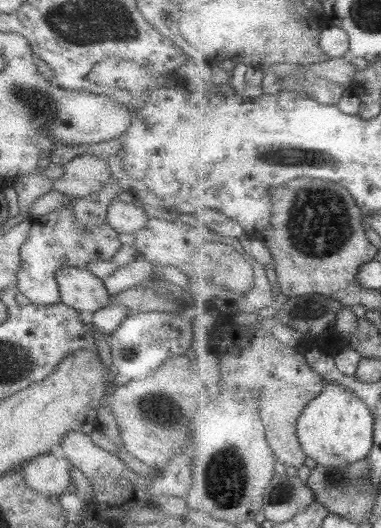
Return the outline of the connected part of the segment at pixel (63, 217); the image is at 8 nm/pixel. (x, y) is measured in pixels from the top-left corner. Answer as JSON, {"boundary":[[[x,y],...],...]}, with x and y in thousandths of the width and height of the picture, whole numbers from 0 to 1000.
{"boundary":[[[173,386],[131,403],[84,411],[73,449],[50,472],[52,508],[42,521],[42,547],[79,576],[131,578],[157,570],[144,515],[157,506],[223,509],[226,498],[257,491],[289,492],[315,472],[307,441],[278,420],[252,428],[205,428],[189,402],[192,386]]]}

